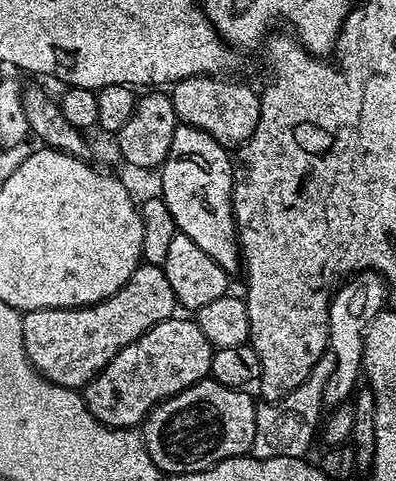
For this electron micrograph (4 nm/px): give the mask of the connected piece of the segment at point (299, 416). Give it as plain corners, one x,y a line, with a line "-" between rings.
325,353
318,360
315,368
294,390
289,391
289,395
281,398
278,402
262,401
257,407
257,438
253,441
251,451
254,458
278,458
287,456
288,458
305,458
308,455
309,441
313,438
313,429
318,429
317,413
323,410
323,399
321,397
321,385
325,383
325,378
331,376
333,371
333,355

